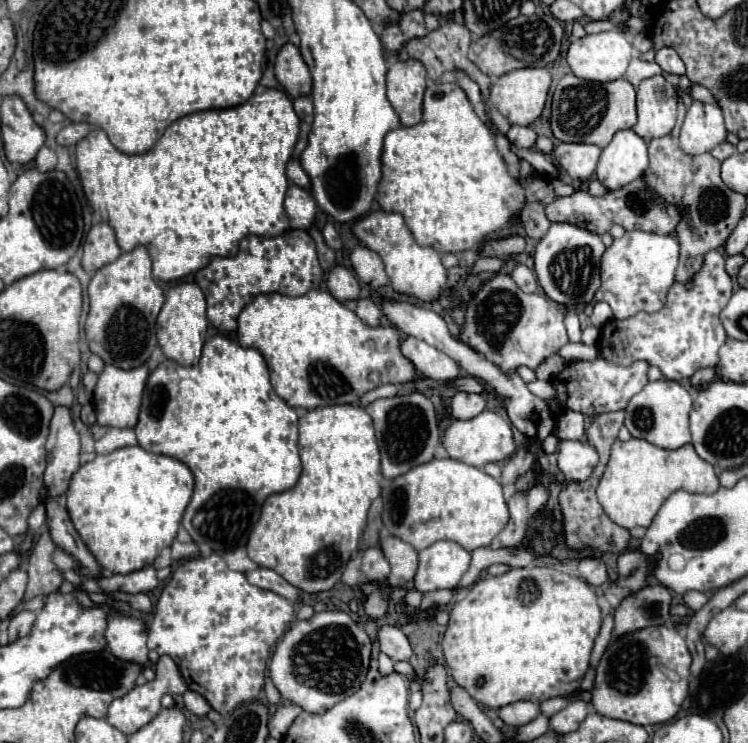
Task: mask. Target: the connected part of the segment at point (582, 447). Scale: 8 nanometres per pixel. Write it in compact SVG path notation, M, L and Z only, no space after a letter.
M563 440L557 450L557 466L563 472L565 480L585 480L597 466L597 452L587 444L587 442L573 442L573 440Z

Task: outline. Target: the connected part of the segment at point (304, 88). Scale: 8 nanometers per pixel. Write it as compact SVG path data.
M291 42L281 46L281 50L277 52L275 76L277 76L279 84L287 90L287 94L291 98L299 98L299 96L311 94L313 80L311 80L309 68L301 58L299 48L293 46Z

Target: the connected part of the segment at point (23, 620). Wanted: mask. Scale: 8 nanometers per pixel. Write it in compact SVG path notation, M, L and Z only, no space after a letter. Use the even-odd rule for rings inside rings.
M23 610L15 618L11 618L11 622L9 622L9 642L15 642L15 640L27 636L33 622L35 622L35 618L37 616L33 612L29 612L29 610Z

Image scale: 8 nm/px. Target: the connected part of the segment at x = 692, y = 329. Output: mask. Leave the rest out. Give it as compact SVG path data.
M711 250L705 254L705 262L701 268L701 274L693 278L693 288L687 290L685 284L675 282L667 292L667 302L659 312L639 312L635 316L629 316L627 320L611 320L601 328L601 340L599 340L599 356L611 362L617 362L621 366L629 366L635 360L645 360L653 366L657 366L667 380L687 380L691 378L699 368L717 366L717 350L725 344L727 334L723 330L723 324L719 320L719 312L727 306L731 298L731 278L725 274L725 258Z

